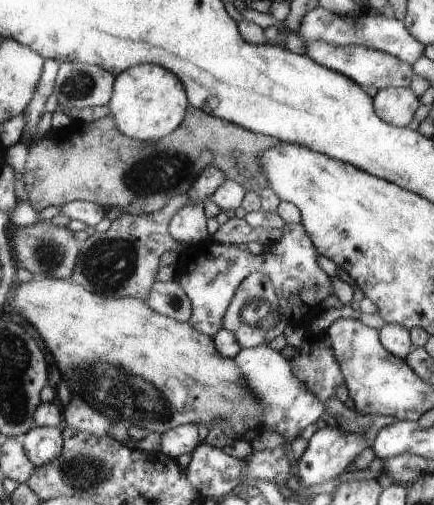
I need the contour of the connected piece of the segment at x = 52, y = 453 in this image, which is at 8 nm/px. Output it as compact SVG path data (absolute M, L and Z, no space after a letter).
M35 426L19 438L27 458L36 466L53 463L62 454L63 438L59 427Z

